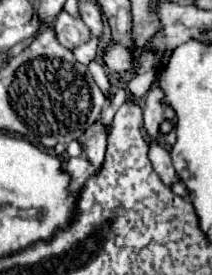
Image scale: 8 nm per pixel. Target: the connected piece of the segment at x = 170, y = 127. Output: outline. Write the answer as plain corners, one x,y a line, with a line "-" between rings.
154,85
146,95
144,125
152,141
164,147
172,147
176,143
176,113
172,111
172,107
160,101
164,101
164,91

